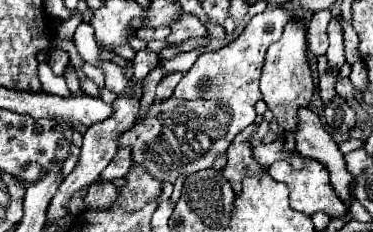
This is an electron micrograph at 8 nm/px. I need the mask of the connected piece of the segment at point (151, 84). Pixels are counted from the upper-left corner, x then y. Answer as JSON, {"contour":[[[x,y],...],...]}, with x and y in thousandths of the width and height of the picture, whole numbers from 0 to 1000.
{"contour":[[[434,272],[410,297],[383,345],[383,414],[375,431],[375,504],[383,509],[399,478],[399,457],[416,427],[418,375],[440,328]]]}

